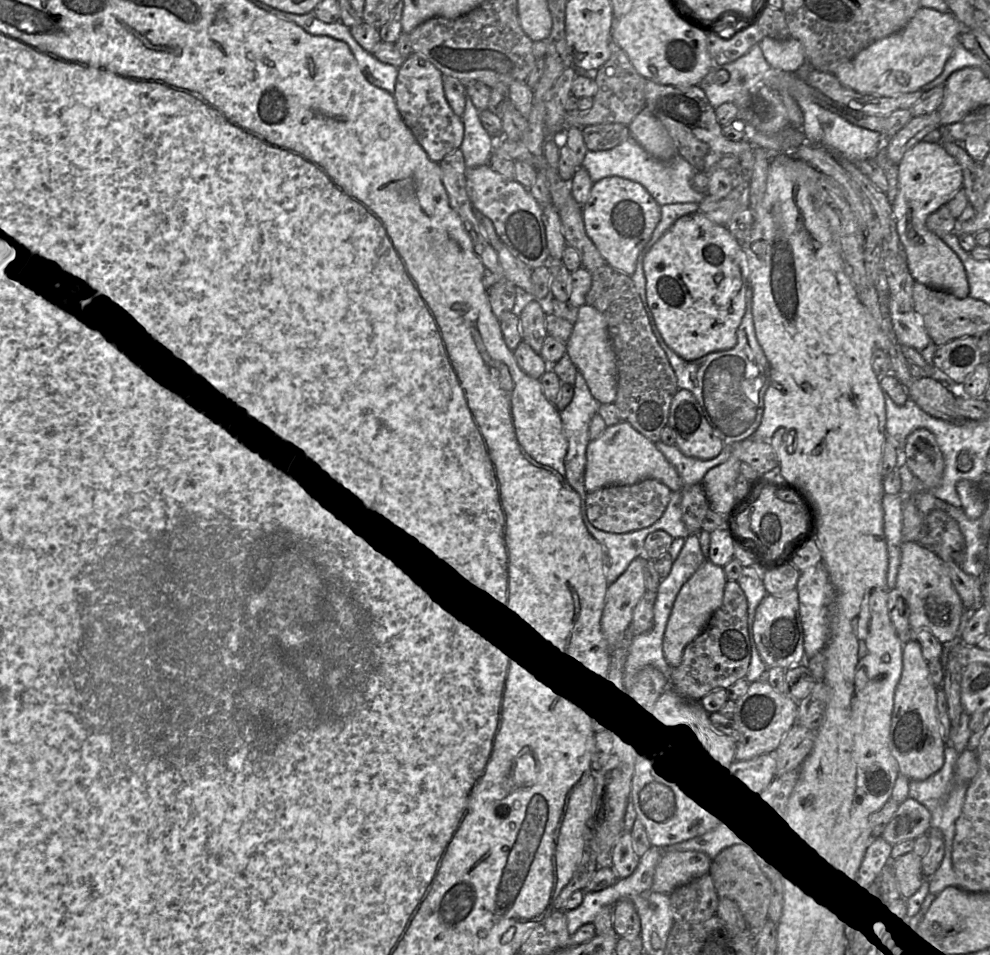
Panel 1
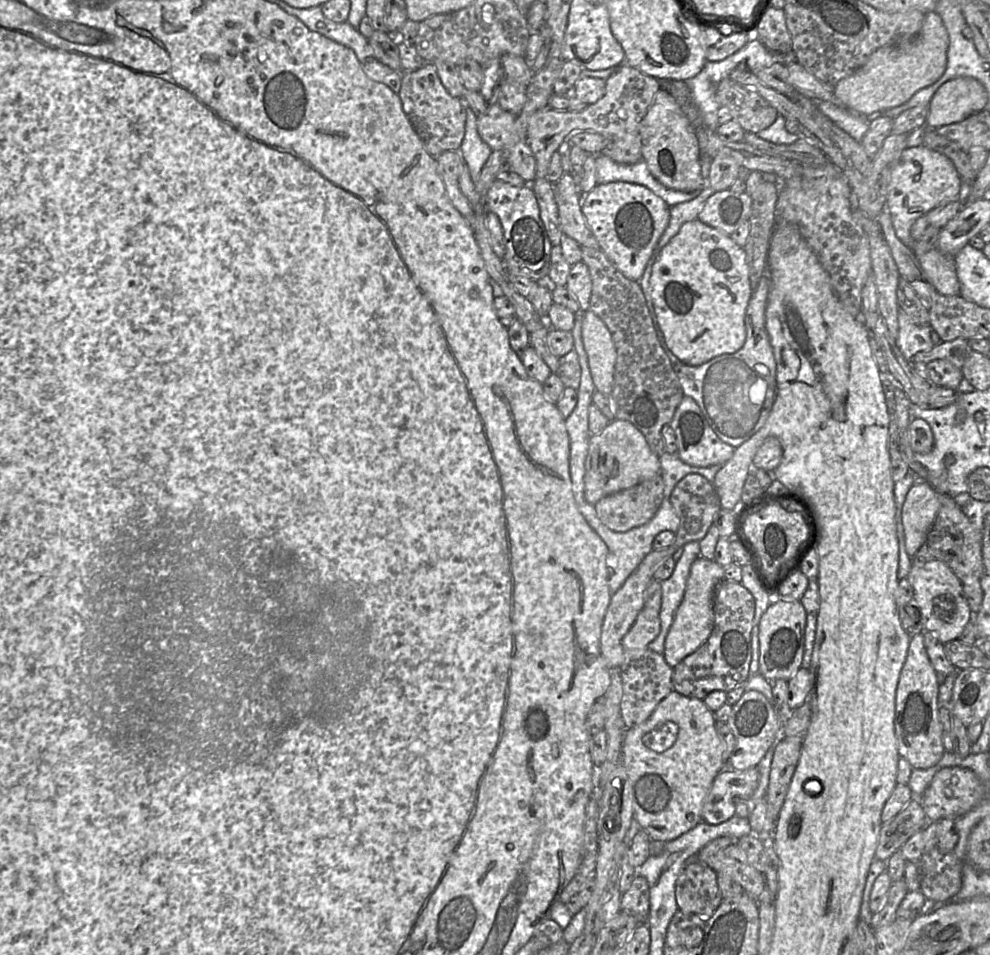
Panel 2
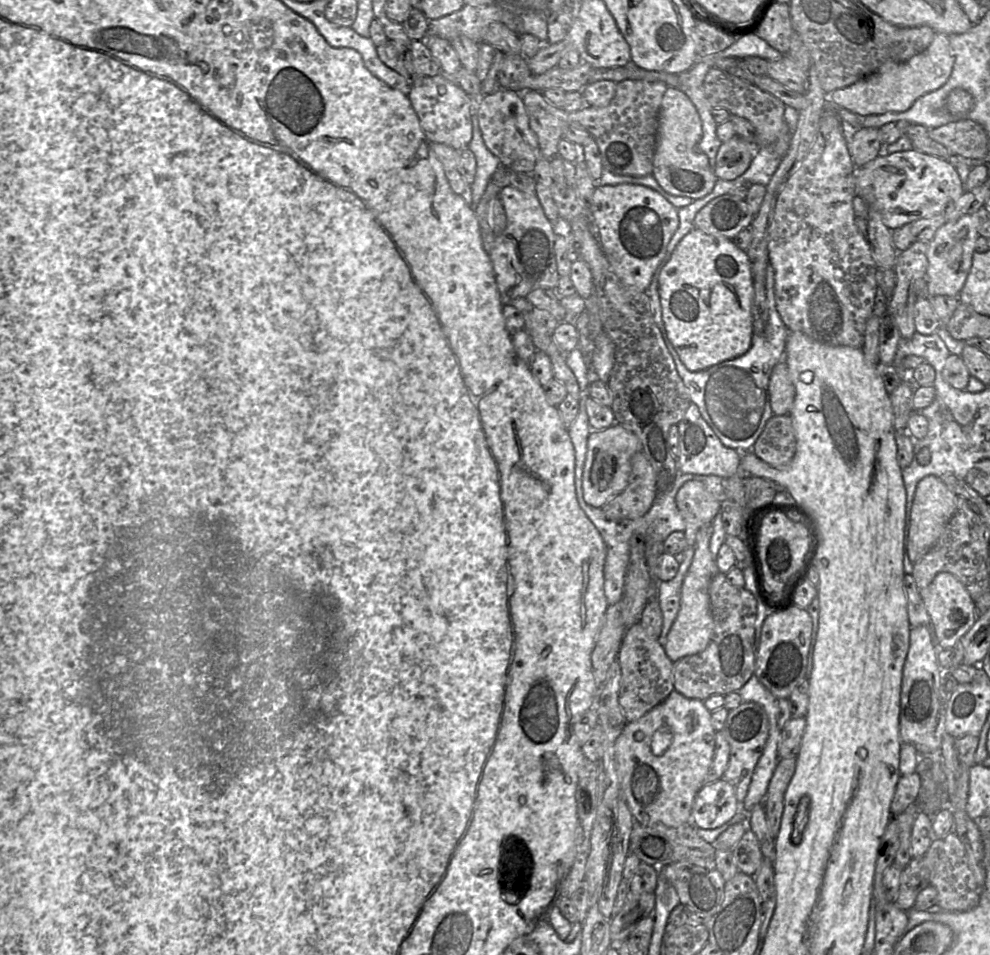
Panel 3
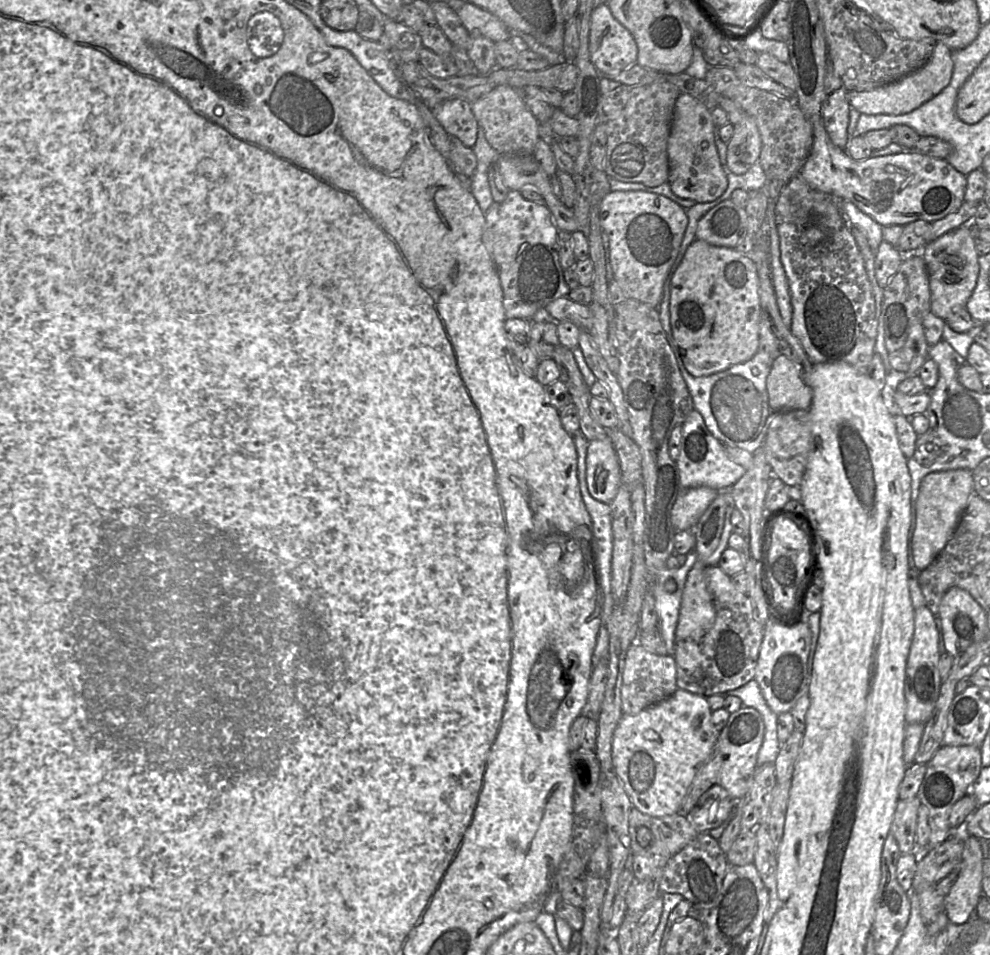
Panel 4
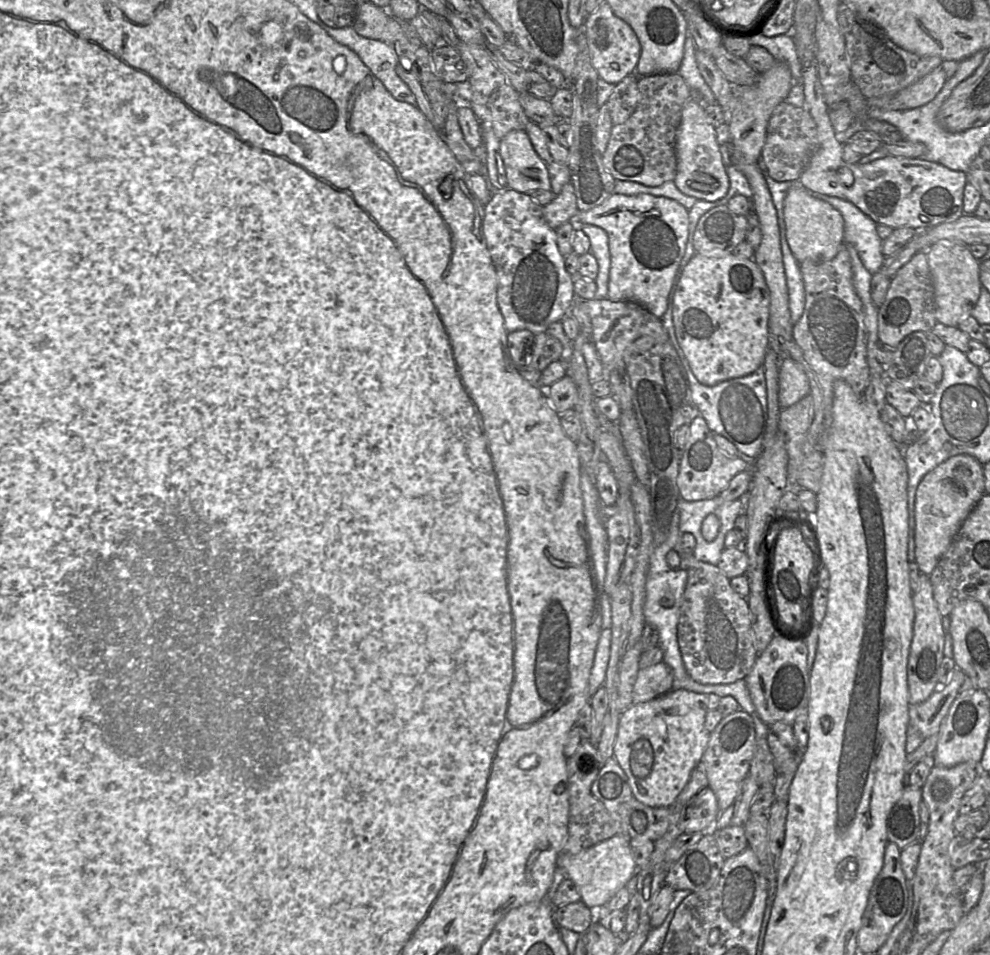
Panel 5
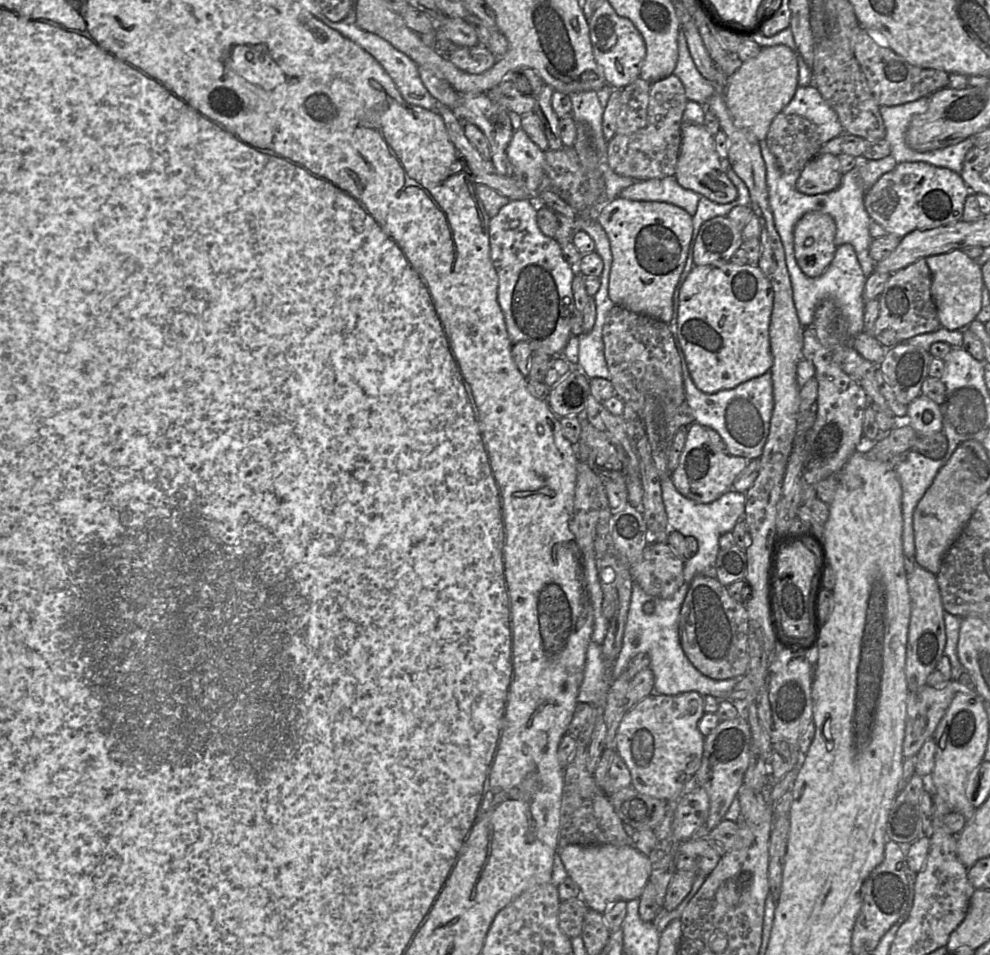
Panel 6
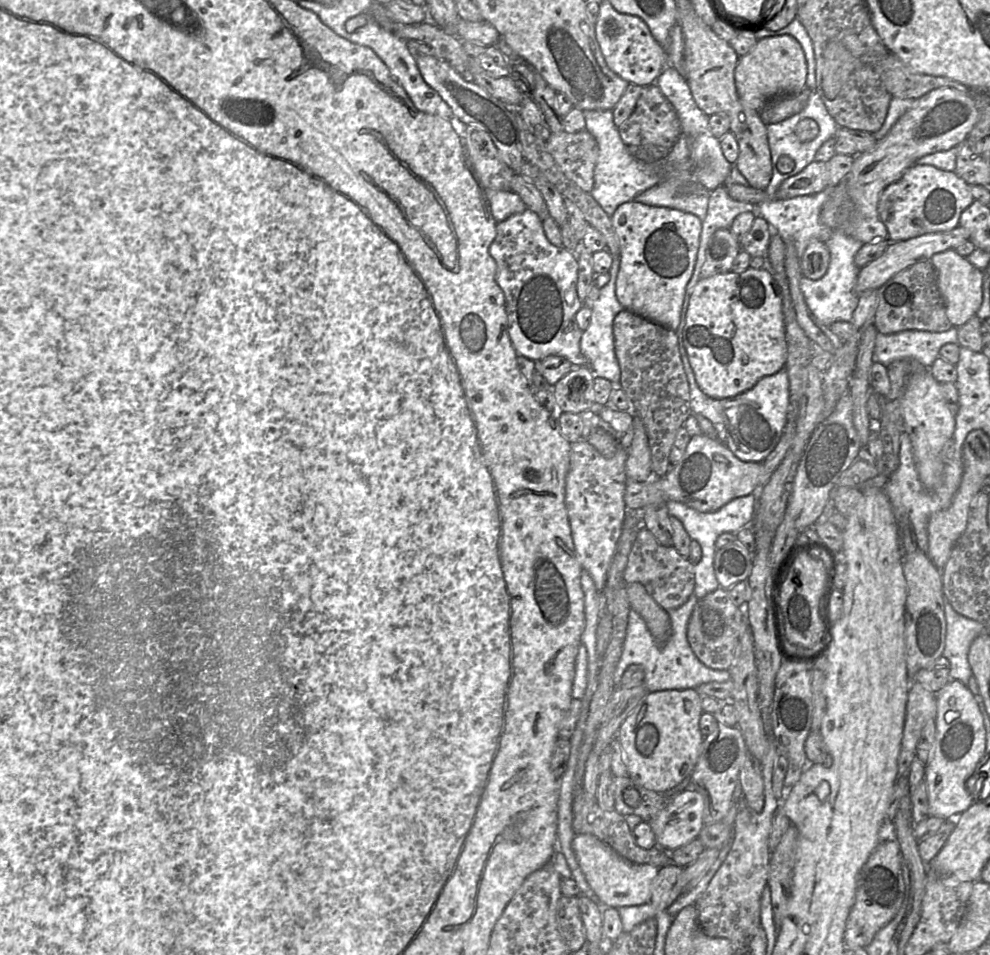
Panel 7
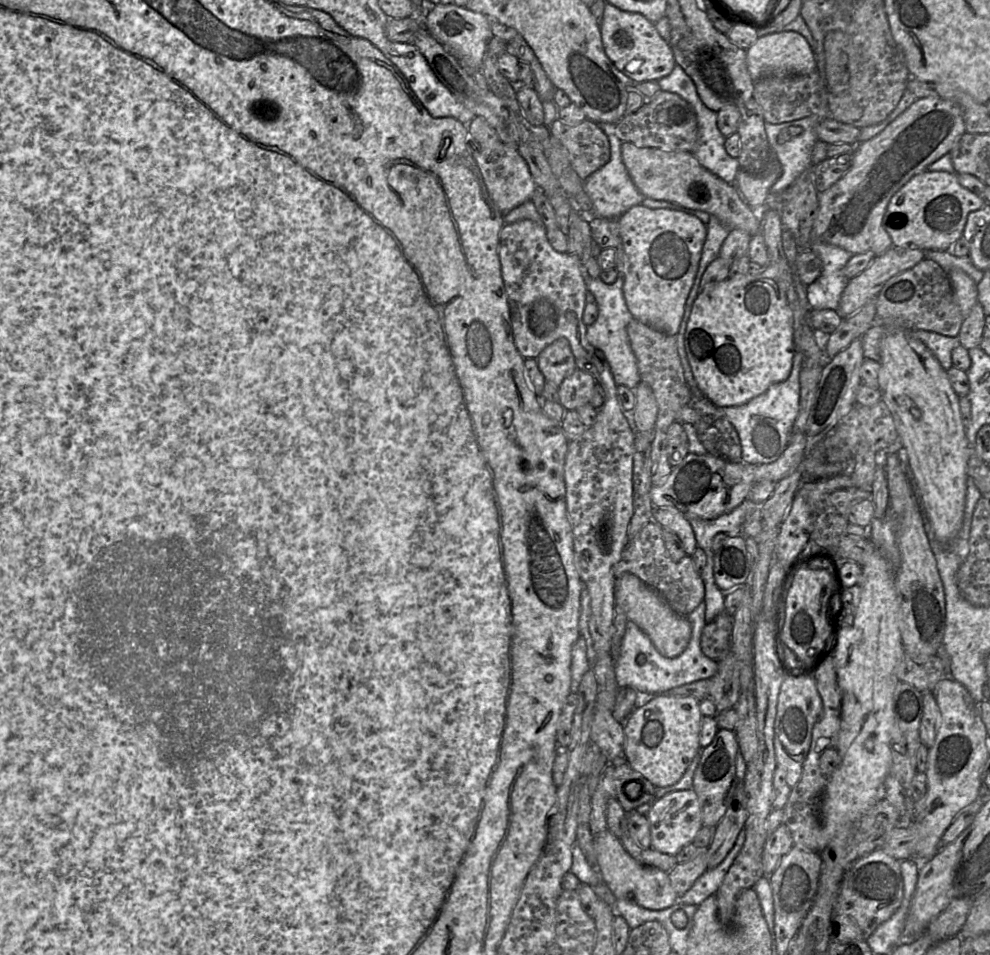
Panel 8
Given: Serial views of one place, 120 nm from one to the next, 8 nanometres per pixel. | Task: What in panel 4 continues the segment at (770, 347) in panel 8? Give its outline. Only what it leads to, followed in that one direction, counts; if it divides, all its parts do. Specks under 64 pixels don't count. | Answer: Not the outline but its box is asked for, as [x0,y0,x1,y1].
[669,239,763,376]

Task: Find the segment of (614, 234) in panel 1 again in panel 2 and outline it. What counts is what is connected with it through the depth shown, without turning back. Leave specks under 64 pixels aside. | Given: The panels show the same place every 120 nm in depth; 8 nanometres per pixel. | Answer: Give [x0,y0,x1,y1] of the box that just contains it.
[582,182,670,282]

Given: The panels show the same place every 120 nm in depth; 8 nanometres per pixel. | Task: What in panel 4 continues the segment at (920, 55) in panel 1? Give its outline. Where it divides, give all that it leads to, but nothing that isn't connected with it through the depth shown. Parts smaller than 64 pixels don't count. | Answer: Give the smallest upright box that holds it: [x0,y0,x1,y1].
[848,42,952,115]

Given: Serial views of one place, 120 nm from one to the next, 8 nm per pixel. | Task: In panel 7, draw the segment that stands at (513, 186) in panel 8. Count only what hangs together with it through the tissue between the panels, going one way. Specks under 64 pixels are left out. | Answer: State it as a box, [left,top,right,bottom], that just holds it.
[464,124,516,191]

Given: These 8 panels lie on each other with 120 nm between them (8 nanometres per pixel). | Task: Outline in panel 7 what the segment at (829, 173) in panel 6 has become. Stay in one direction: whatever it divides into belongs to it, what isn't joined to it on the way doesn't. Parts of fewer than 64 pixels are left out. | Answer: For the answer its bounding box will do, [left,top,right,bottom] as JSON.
[774,160,827,200]

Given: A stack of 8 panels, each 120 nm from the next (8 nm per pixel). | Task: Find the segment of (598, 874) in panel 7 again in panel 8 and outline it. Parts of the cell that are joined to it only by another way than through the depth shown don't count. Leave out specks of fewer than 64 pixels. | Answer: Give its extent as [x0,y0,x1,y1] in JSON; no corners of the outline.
[594,830,682,910]

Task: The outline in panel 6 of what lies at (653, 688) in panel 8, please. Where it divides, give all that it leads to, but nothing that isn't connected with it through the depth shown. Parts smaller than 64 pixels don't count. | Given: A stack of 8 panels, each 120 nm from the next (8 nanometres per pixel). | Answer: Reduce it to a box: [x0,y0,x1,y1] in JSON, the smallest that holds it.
[612,581,742,699]

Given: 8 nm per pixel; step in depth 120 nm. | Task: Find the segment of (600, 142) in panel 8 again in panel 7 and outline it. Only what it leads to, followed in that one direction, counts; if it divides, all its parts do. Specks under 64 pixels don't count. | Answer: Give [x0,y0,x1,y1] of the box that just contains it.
[546,129,599,193]

